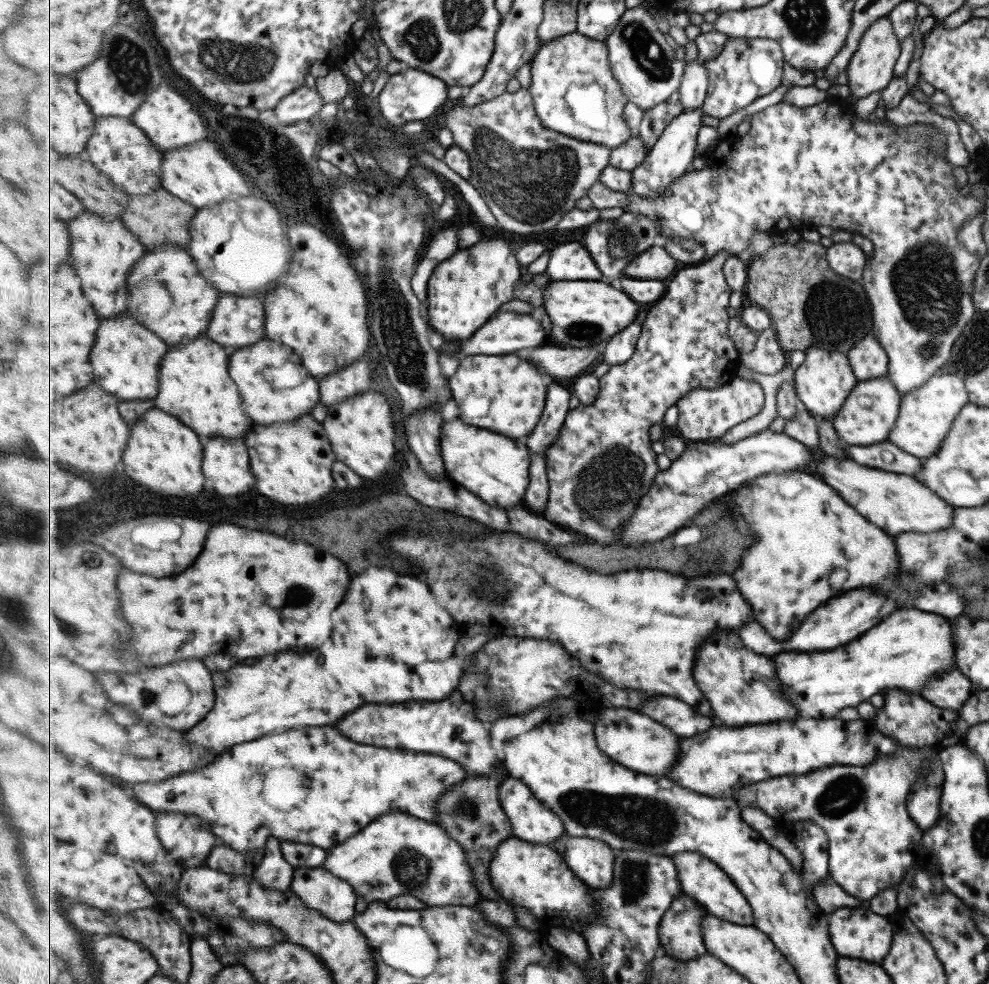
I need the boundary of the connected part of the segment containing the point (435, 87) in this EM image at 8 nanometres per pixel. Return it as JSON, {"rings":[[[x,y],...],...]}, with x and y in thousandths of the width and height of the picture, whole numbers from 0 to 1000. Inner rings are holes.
{"rings":[[[410,68],[395,76],[382,98],[385,117],[398,128],[411,127],[417,122],[428,122],[440,118],[446,110],[454,107],[453,86],[444,78],[428,71]]]}

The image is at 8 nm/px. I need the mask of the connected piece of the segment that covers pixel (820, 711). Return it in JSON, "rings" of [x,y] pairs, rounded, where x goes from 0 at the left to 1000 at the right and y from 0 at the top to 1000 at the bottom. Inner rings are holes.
{"rings":[[[907,618],[893,627],[881,642],[869,645],[869,650],[844,663],[830,665],[792,665],[784,667],[788,675],[788,687],[800,703],[800,711],[808,715],[808,723],[820,730],[844,728],[852,720],[865,720],[869,713],[878,712],[883,705],[897,699],[909,699],[913,703],[929,703],[937,691],[960,683],[966,677],[966,655],[962,629],[925,618]]]}

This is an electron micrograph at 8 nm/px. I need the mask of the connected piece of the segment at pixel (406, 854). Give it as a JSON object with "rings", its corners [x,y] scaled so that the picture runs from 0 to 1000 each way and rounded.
{"rings":[[[393,825],[383,829],[381,835],[373,837],[367,846],[331,864],[331,874],[327,882],[343,889],[345,893],[353,896],[362,910],[367,910],[374,918],[401,913],[405,909],[416,909],[429,917],[433,922],[446,922],[450,920],[482,920],[488,913],[484,899],[480,895],[480,885],[472,875],[472,865],[466,857],[454,850],[454,847],[442,836],[426,833],[411,825]]]}

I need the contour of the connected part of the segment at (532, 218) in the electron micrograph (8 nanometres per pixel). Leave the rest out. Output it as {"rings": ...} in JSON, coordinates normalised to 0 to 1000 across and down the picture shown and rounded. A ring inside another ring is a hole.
{"rings":[[[527,88],[522,93],[513,93],[482,108],[458,105],[450,116],[449,126],[456,131],[460,148],[468,150],[475,159],[476,187],[491,203],[504,228],[517,237],[541,238],[561,232],[567,222],[583,209],[584,203],[596,198],[618,167],[619,151],[616,148],[589,144],[569,134],[553,131],[544,118],[536,89]]]}

